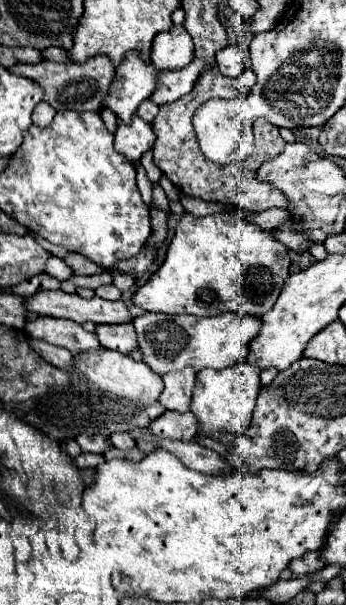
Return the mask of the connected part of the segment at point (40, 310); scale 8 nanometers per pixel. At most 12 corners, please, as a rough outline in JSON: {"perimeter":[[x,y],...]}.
{"perimeter":[[63,290],[25,296],[39,316],[79,324],[121,324],[133,320],[121,300],[83,300]]}

